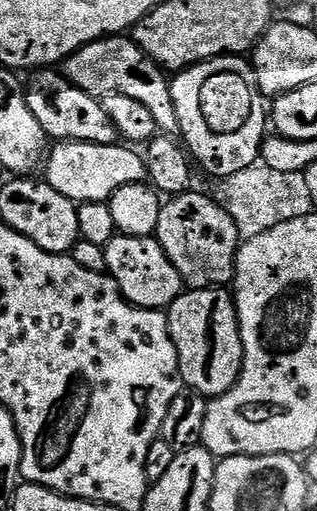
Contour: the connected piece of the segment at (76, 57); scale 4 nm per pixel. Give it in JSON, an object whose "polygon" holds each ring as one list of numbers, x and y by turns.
{"polygon":[[111,36,89,42,87,46,80,48,66,59,64,73,68,81,76,84,76,88,88,92,96,99,101,100,104,96,119,94,132,96,132,100,140,100,148,108,148,112,152,112,158,129,163,135,181,135,182,129,176,116,176,104,172,100,170,91,171,79,163,67,153,62,134,43,133,37]]}

